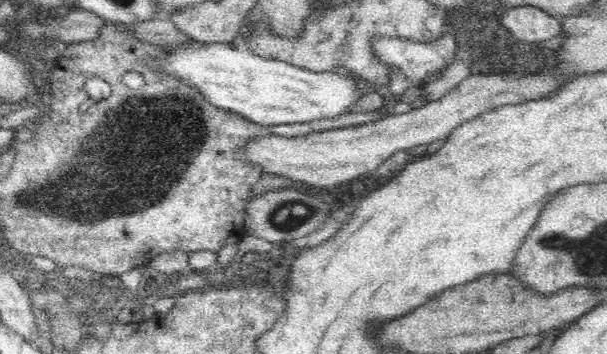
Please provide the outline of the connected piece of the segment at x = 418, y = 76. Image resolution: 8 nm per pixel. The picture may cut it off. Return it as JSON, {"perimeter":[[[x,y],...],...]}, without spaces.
{"perimeter":[[[445,29],[440,34],[438,41],[431,41],[430,43],[391,36],[375,37],[372,40],[372,51],[380,62],[390,68],[389,90],[393,96],[400,96],[411,86],[421,88],[422,85],[429,84],[429,74],[435,74],[435,72],[449,68],[455,60],[455,54],[457,54],[457,41],[455,41],[455,35],[445,33]]]}

